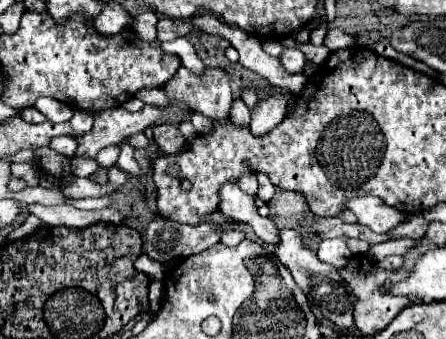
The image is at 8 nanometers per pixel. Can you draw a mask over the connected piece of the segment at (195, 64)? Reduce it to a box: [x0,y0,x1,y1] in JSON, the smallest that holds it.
[160,37,204,71]

